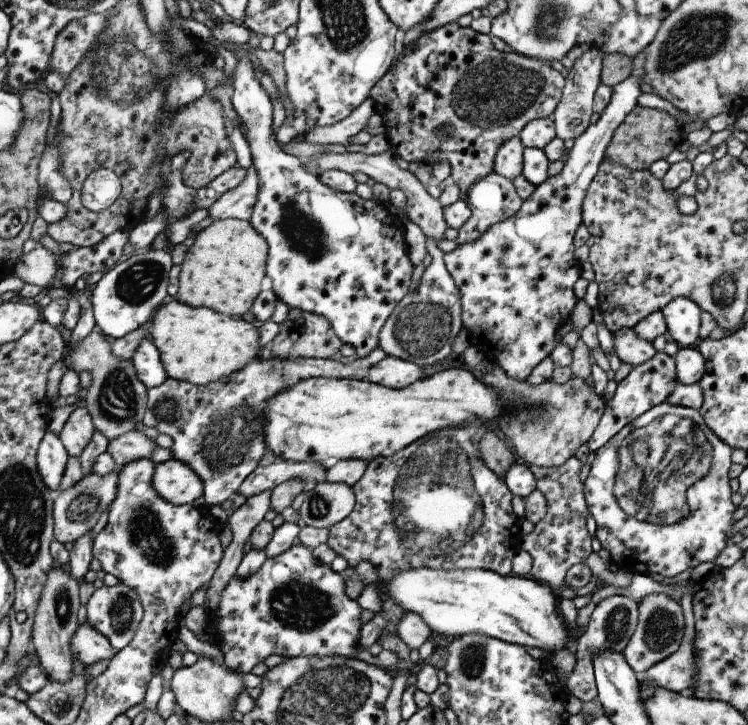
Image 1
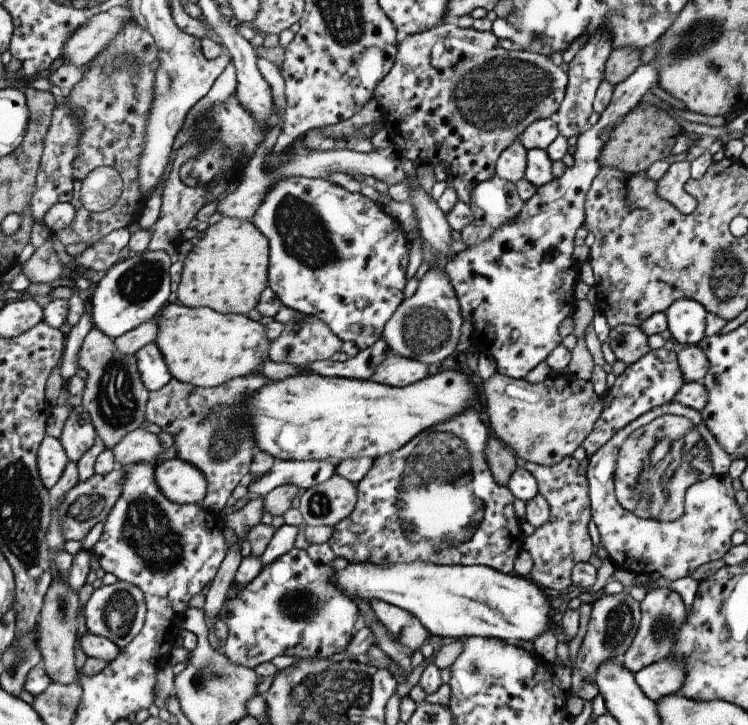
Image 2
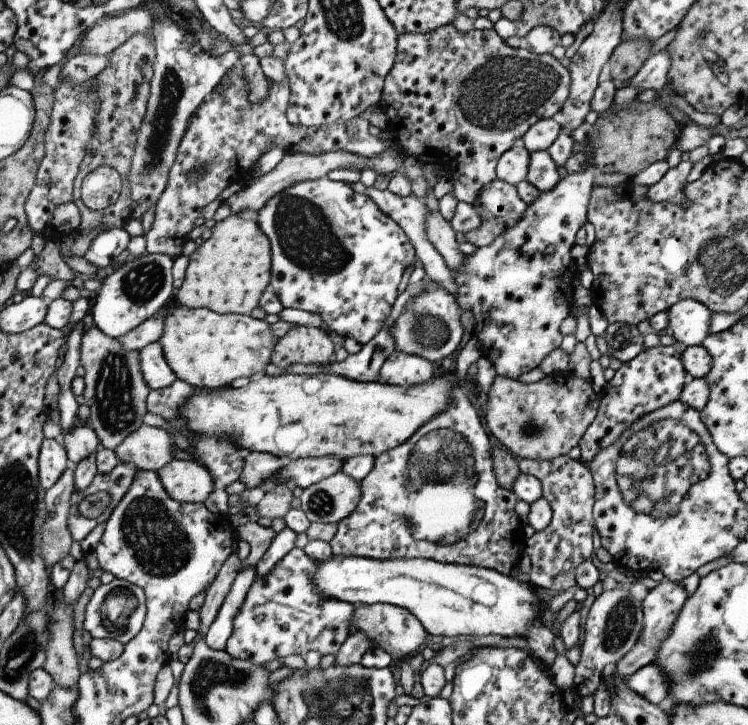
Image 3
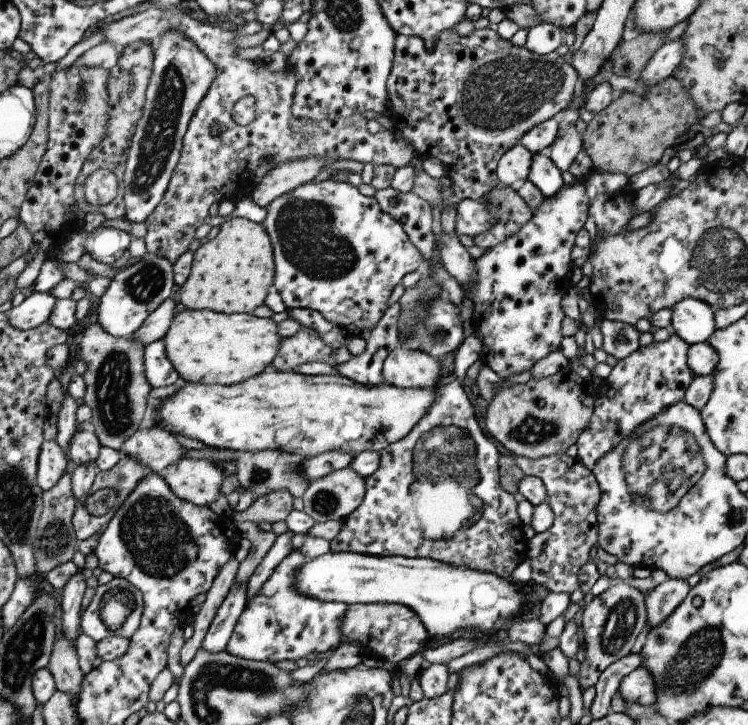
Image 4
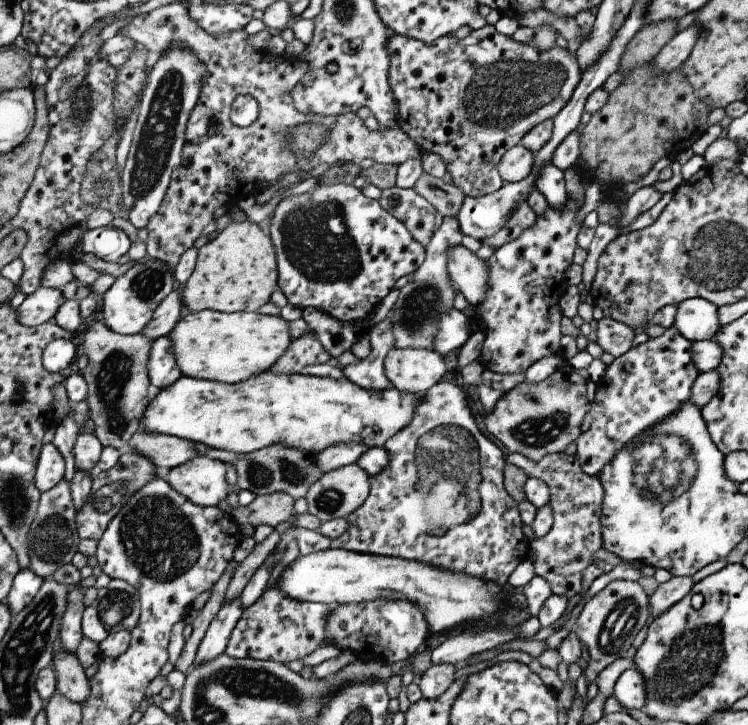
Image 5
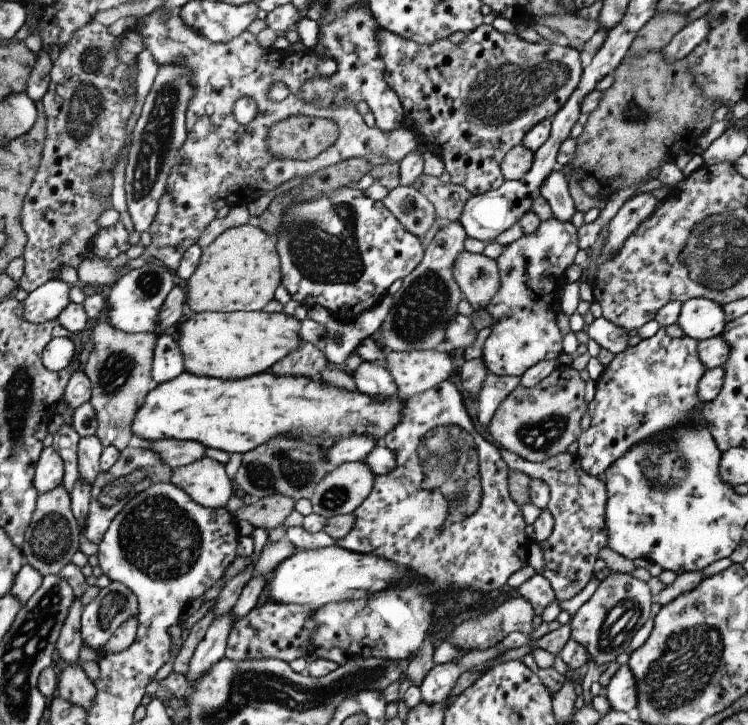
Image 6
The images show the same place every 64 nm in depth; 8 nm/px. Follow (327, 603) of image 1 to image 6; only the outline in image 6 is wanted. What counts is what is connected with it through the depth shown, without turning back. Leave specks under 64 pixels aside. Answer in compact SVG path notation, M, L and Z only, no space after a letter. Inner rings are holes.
M266 600L262 606L256 606L248 616L235 620L227 641L225 658L230 662L276 658L289 664L304 656L304 652L311 651L310 634L314 632L312 620L313 608Z

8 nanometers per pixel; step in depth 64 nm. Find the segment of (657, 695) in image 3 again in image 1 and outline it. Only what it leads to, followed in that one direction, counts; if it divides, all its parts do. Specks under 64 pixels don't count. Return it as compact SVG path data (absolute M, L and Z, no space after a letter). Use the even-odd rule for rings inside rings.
M636 573L632 575L632 582L628 588L616 588L616 586L612 585L603 585L600 588L596 589L592 593L592 600L594 603L599 603L603 599L613 596L613 595L623 595L627 597L635 597L635 598L644 598L650 594L665 594L667 595L670 591L676 590L676 588L683 590L682 598L680 598L680 605L683 608L683 614L685 615L686 624L686 636L681 642L680 648L669 656L667 659L664 659L662 662L651 666L646 672L642 674L638 674L638 678L640 680L640 684L642 685L654 685L657 687L662 687L671 691L676 691L679 693L685 692L690 693L691 689L695 687L697 681L697 660L695 657L695 646L693 645L695 639L695 618L693 615L693 594L694 594L694 587L689 582L685 583L678 583L675 585L664 585L657 583L654 581L650 576Z

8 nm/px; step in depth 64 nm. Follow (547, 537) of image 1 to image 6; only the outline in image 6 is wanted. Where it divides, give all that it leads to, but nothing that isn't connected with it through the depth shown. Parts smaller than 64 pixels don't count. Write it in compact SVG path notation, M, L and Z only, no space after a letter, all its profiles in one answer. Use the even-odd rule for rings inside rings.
M500 449L502 460L509 470L518 470L532 479L544 480L551 491L547 510L554 518L554 529L546 542L539 544L544 553L544 572L542 576L550 580L557 600L574 599L594 577L594 566L599 564L598 553L608 548L608 528L606 527L606 484L599 477L589 476L575 454L570 452L556 454L548 462L530 462Z

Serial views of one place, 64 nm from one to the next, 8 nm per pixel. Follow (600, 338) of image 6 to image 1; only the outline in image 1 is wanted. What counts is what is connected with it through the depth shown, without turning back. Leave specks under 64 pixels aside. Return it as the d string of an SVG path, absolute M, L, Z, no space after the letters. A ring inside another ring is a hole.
M622 329L614 334L616 337L616 355L621 362L633 367L644 364L657 353L651 342L639 339L632 329Z

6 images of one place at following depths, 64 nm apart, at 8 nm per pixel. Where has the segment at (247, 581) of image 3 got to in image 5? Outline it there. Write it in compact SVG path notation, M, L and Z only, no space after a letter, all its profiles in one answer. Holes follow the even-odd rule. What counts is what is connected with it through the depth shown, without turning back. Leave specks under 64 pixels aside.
M239 597L222 604L220 611L210 622L209 628L200 642L193 664L208 662L208 660L218 658L220 654L225 653L232 630L242 617L243 612Z

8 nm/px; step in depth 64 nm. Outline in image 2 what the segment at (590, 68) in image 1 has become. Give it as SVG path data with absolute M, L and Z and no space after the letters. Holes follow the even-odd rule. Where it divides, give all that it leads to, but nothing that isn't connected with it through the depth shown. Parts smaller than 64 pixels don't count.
M602 28L590 37L590 41L576 54L569 65L567 71L569 81L567 82L566 94L556 112L558 114L556 123L558 132L567 139L570 136L580 135L584 126L588 124L588 117L593 112L593 102L597 88L603 81L602 73L605 71L606 61L614 50L611 33L607 29Z

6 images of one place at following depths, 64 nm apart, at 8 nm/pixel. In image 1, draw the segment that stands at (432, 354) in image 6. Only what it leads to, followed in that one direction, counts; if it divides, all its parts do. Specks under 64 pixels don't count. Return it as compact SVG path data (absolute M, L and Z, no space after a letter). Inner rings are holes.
M386 355L368 369L366 380L393 389L403 389L424 377L423 367Z

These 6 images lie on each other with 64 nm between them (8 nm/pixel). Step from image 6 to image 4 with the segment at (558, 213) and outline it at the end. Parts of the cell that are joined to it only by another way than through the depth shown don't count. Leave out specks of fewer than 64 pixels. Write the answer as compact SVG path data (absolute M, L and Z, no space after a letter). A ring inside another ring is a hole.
M547 152L533 155L528 179L530 179L545 197L555 195L564 184L561 170L552 162Z

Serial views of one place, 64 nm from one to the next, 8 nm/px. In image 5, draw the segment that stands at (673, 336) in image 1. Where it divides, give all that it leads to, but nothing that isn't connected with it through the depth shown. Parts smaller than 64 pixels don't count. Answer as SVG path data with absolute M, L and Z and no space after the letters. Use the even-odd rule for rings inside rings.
M702 298L680 302L673 326L692 343L709 340L720 330L719 307Z

